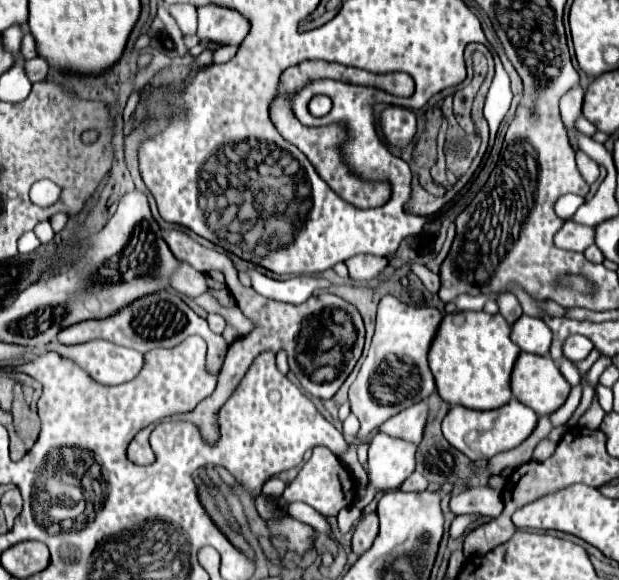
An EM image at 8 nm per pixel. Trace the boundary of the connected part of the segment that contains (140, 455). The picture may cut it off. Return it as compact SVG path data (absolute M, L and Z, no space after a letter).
M149 425L147 428L143 428L143 430L131 440L131 444L129 444L129 448L127 448L127 456L129 456L131 462L135 462L135 464L151 464L151 462L155 460L155 454L153 454L149 443L151 430L153 430L153 426Z

